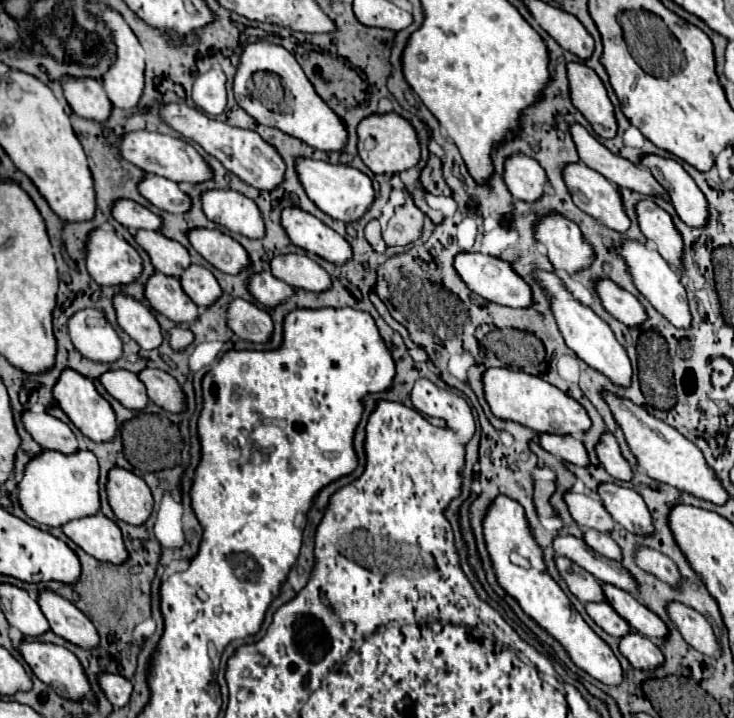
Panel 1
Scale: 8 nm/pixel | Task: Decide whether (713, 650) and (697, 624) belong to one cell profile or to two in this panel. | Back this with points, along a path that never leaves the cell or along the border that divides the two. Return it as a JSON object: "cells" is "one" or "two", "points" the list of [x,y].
{"cells":"one","points":[[707,637]]}

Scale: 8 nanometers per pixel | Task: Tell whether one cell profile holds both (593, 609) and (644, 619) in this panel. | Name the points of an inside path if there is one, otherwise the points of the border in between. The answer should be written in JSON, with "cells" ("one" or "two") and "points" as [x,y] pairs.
{"cells":"two","points":[[605,601],[629,623],[632,630]]}

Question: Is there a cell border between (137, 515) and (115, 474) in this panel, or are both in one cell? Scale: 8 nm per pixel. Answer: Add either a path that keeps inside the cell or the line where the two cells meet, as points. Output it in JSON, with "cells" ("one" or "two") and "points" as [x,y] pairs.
{"cells":"one","points":[[127,495]]}

